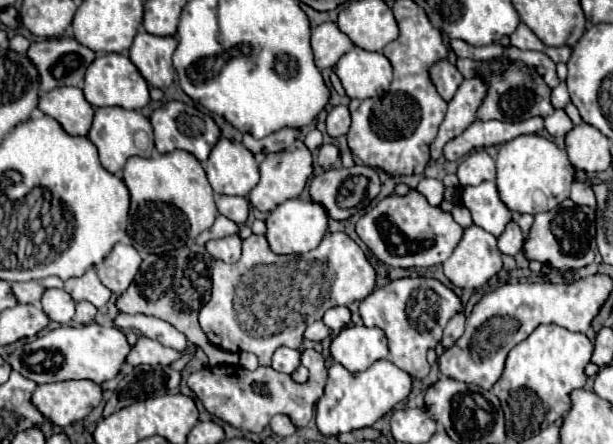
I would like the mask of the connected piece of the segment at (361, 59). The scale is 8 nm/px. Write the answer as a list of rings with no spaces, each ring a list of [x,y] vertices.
[[[353,47],[333,67],[343,83],[349,99],[379,97],[389,91],[391,85],[391,63],[383,53],[369,53]]]

